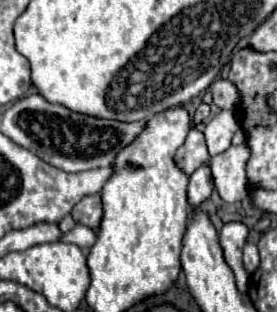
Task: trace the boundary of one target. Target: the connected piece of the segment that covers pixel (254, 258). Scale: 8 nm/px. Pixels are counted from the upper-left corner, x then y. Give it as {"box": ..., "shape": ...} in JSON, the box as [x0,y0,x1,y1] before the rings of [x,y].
{"box":[244,243,260,273],"shape":[[[246,243],[244,247],[244,267],[248,273],[254,273],[260,265],[260,255],[258,255],[258,247],[254,243]]]}

